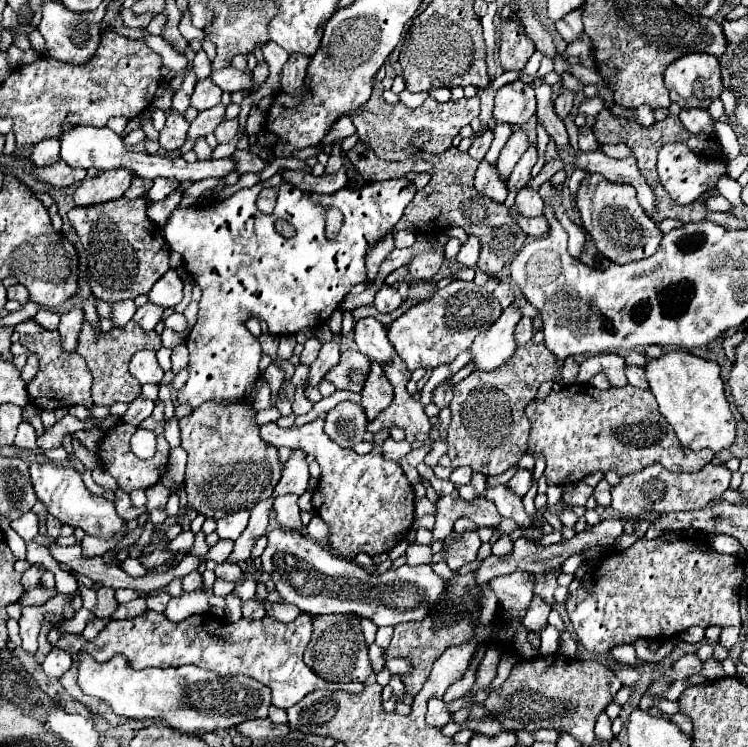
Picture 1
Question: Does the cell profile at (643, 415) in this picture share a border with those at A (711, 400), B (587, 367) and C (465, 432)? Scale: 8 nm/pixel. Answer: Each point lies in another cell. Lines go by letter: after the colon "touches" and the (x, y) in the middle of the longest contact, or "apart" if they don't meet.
A: touches (673, 428)
B: touches (619, 387)
C: touches (529, 423)

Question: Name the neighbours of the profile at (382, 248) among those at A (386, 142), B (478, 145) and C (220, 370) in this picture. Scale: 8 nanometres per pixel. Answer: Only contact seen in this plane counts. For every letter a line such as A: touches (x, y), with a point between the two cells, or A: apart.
A: apart
B: apart
C: touches (368, 252)

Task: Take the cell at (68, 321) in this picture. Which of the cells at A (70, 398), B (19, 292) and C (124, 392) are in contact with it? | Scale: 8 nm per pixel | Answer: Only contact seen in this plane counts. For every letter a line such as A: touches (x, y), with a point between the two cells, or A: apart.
A: touches (61, 343)
B: apart
C: touches (79, 335)

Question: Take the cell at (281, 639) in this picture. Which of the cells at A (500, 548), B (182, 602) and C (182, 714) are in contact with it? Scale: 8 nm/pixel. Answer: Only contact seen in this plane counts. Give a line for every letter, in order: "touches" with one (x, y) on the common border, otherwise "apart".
A: apart
B: touches (183, 618)
C: touches (154, 667)

